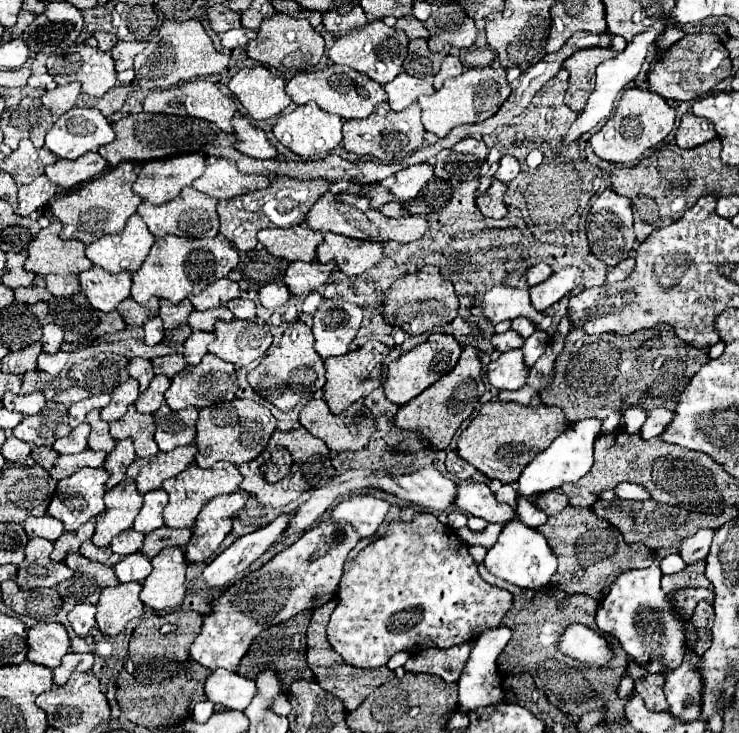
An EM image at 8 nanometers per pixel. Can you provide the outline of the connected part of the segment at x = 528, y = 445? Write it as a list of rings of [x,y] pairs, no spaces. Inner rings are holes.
[[[534,398],[532,404],[504,404],[504,402],[486,402],[478,416],[462,430],[458,438],[456,454],[472,464],[478,472],[502,484],[516,482],[520,472],[540,454],[548,444],[568,428],[568,420],[558,406],[546,406],[540,398]]]

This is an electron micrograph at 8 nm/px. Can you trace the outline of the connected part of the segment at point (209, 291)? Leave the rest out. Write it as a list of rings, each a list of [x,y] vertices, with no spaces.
[[[220,278],[218,282],[210,284],[202,294],[190,298],[190,302],[194,304],[196,310],[210,310],[210,308],[218,308],[224,306],[226,302],[230,302],[232,298],[240,296],[240,286],[238,282],[230,280],[230,278]]]

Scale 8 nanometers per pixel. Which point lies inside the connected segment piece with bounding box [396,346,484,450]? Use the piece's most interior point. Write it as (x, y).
(440, 410)

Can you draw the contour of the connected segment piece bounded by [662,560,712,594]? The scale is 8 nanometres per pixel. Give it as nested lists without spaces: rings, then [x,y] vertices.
[[[700,560],[696,564],[686,566],[684,570],[676,574],[664,574],[662,576],[662,588],[666,594],[674,592],[676,588],[712,588],[708,578],[704,576],[704,564],[706,560]]]

